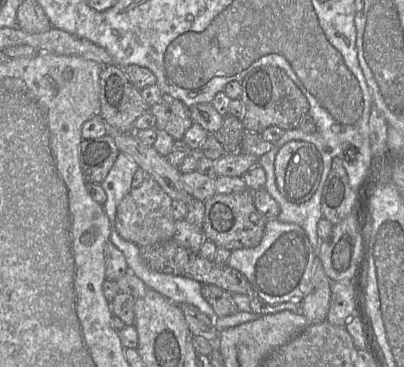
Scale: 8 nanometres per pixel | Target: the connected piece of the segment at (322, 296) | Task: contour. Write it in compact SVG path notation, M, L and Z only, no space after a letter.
M316 257L309 289L299 301L299 312L311 323L326 320L330 306L330 279L326 275L321 261Z

